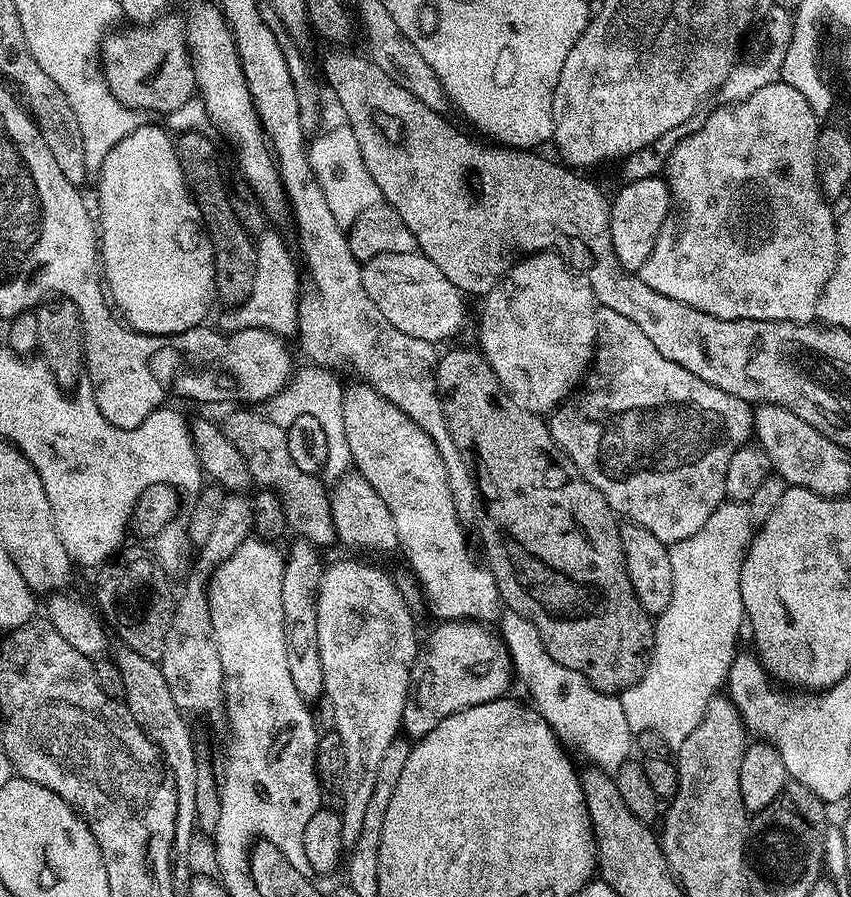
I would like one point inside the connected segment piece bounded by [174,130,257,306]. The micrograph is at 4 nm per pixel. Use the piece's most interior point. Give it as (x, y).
(235, 256)

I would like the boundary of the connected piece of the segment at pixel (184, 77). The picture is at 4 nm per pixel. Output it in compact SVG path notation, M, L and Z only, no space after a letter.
M164 19L147 26L128 26L125 32L113 31L104 37L102 79L114 98L137 114L170 114L193 99L197 91L192 57L186 47L185 25Z

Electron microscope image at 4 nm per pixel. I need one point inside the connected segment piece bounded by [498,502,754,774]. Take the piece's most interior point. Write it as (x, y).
(694, 643)

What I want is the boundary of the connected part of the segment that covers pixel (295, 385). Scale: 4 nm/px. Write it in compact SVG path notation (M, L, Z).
M307 366L295 373L287 387L263 405L263 415L274 426L288 429L298 418L309 416L322 425L327 440L327 460L322 476L325 481L339 481L353 467L350 442L346 442L346 418L343 417L345 385L331 372L331 367Z

